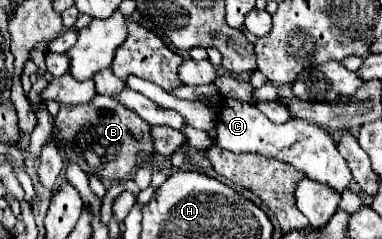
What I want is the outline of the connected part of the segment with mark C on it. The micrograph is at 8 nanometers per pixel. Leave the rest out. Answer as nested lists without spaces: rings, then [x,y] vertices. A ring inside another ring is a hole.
[[[223,99],[217,109],[217,135],[215,143],[233,153],[257,153],[265,157],[275,157],[279,161],[299,167],[309,179],[327,183],[335,191],[343,193],[351,183],[351,171],[347,161],[339,155],[331,135],[315,123],[303,119],[289,119],[283,125],[271,123],[257,107],[237,99]]]

